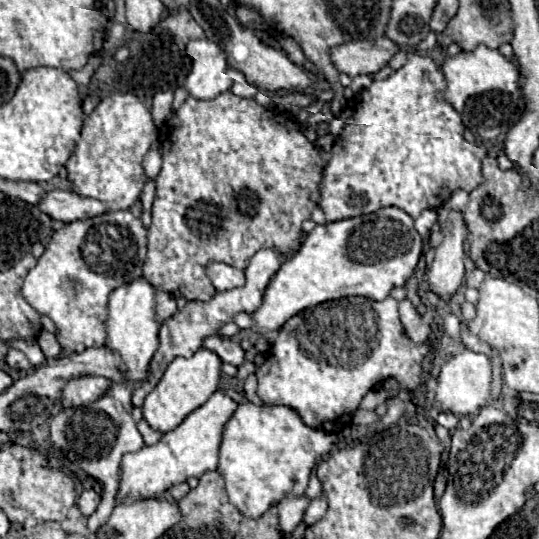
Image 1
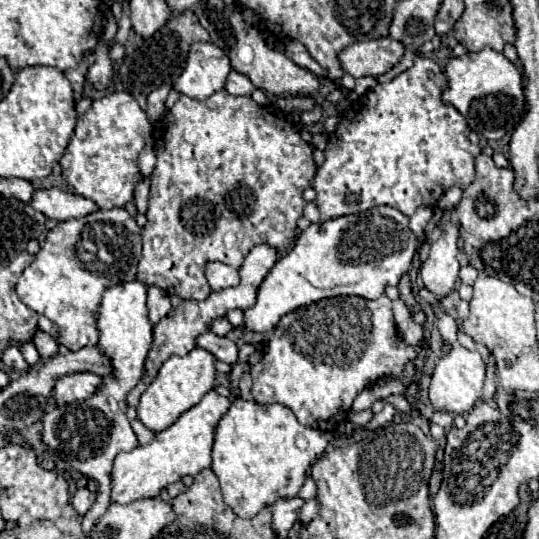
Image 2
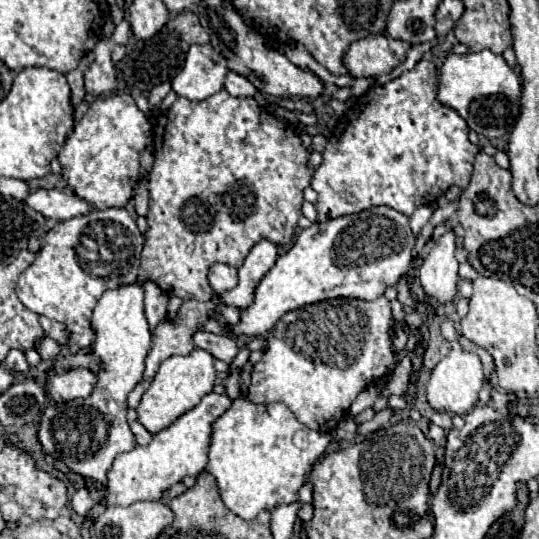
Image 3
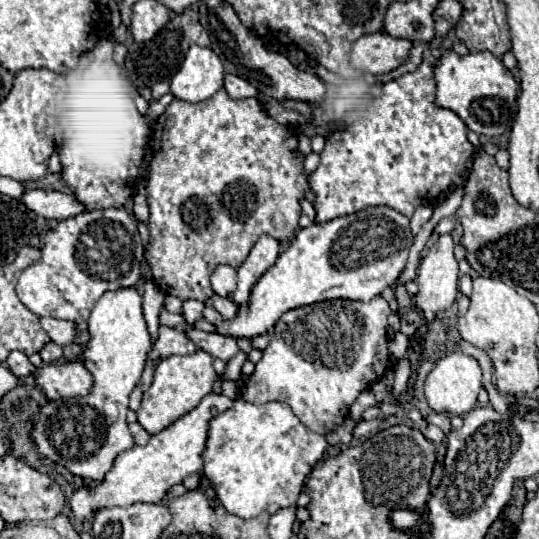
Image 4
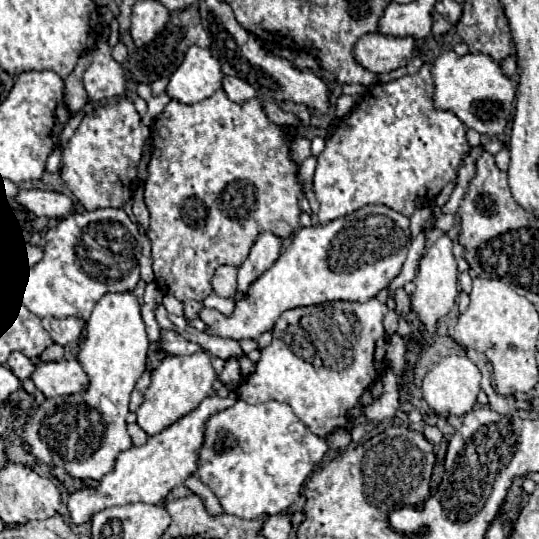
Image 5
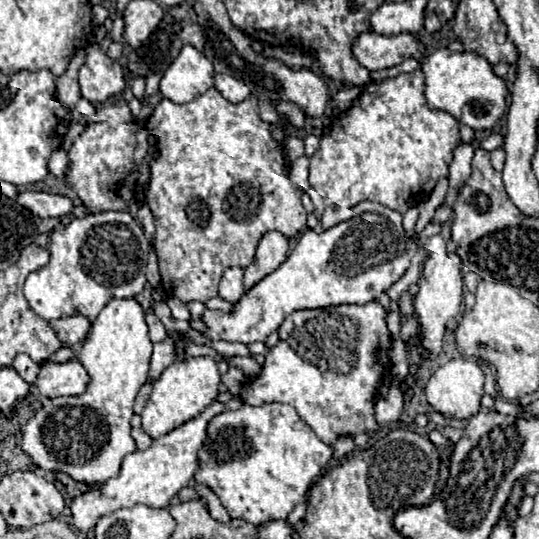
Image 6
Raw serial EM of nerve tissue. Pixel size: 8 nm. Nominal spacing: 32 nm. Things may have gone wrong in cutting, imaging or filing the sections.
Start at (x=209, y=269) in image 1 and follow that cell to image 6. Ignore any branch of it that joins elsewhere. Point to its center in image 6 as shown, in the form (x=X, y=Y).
(x=231, y=284)

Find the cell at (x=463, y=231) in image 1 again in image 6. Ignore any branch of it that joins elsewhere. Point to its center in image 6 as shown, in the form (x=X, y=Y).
(x=439, y=299)

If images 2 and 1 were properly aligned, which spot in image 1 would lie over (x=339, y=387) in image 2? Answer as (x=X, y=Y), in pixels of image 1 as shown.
(x=344, y=389)

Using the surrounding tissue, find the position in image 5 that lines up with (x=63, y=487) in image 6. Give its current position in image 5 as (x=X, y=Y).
(x=58, y=485)

